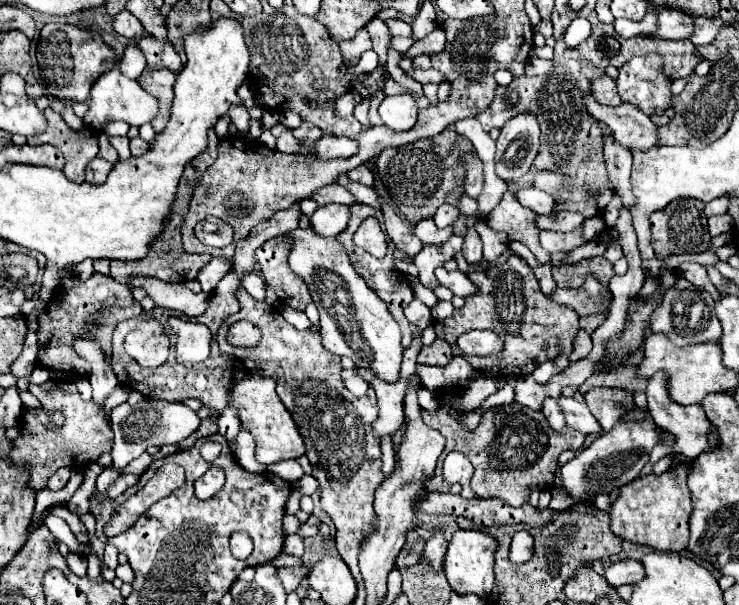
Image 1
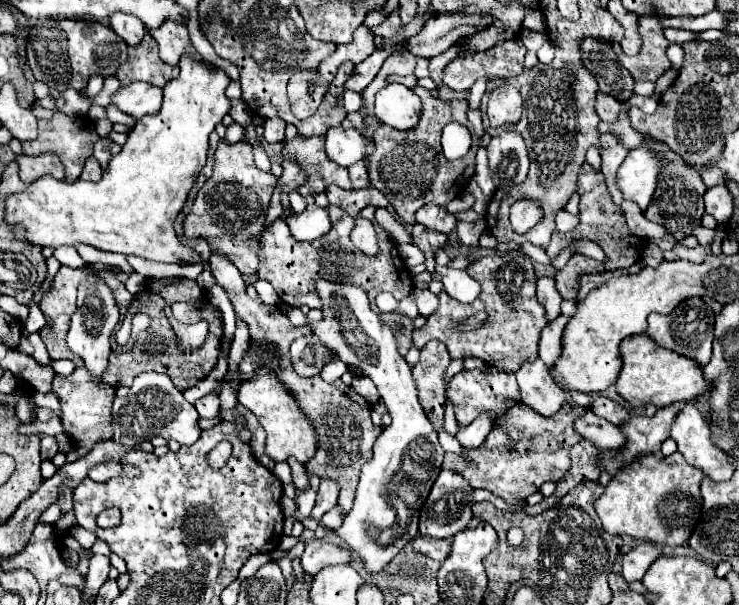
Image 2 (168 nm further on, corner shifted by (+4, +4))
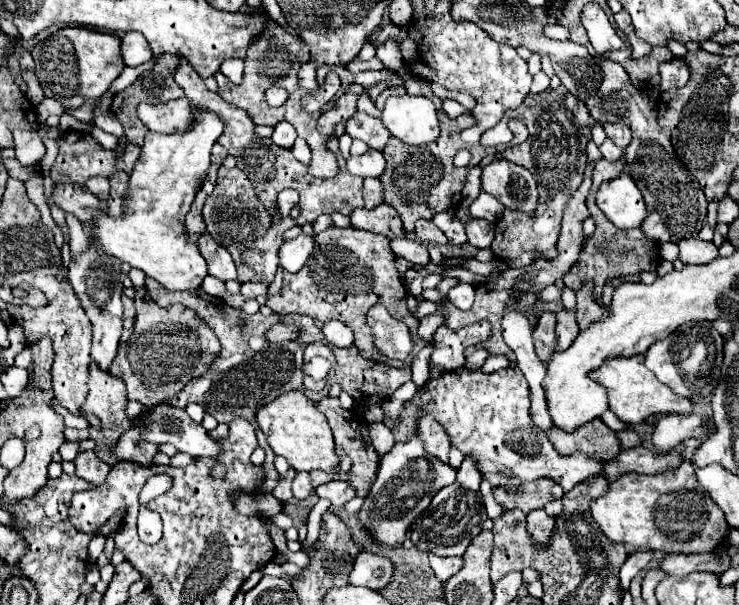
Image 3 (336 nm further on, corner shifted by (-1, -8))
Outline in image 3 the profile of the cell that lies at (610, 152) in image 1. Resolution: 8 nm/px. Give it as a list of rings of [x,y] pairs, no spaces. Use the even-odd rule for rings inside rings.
[[[681,240],[679,242],[679,258],[683,264],[707,264],[717,258],[717,246],[713,242],[703,242],[703,240]]]

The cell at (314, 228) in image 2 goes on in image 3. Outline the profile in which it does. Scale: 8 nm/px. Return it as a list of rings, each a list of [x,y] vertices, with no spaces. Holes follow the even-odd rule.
[[[299,234],[293,240],[287,240],[281,248],[279,248],[279,266],[285,272],[299,272],[301,266],[305,264],[305,260],[311,256],[313,252],[313,236],[305,236]]]

